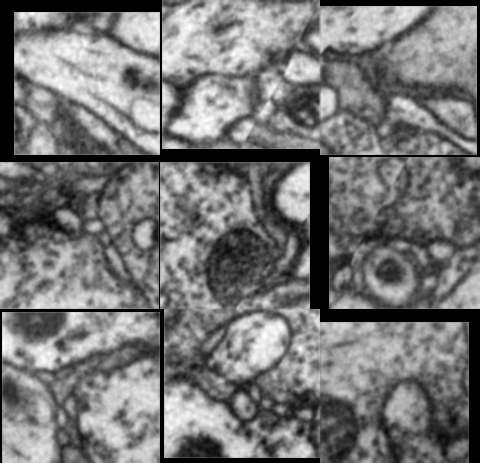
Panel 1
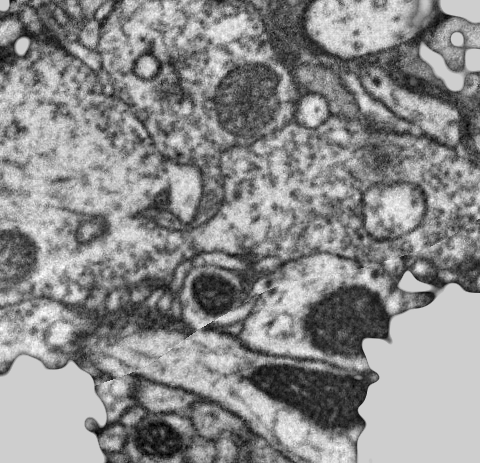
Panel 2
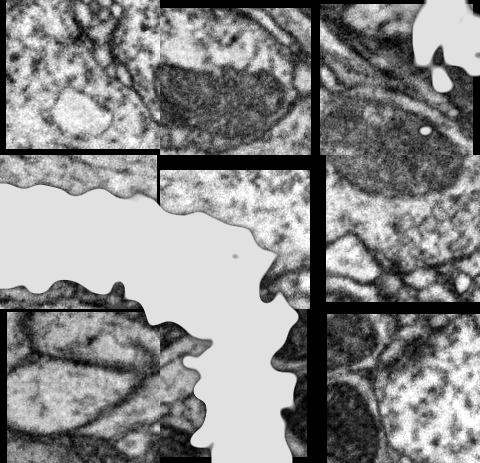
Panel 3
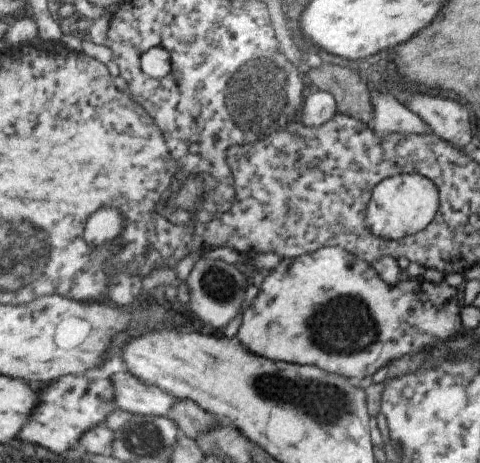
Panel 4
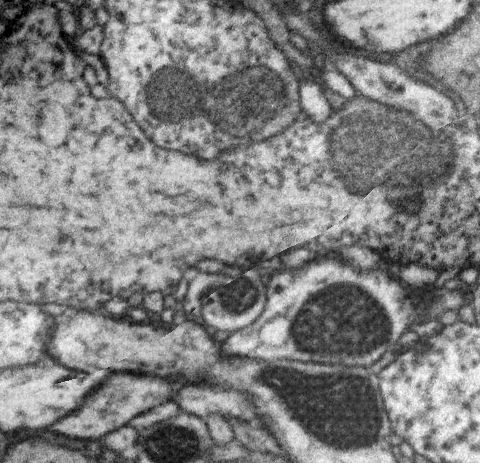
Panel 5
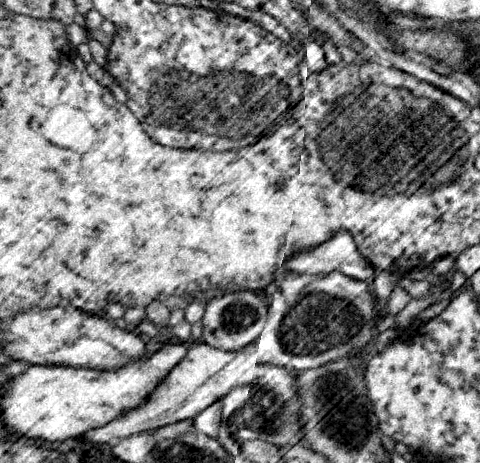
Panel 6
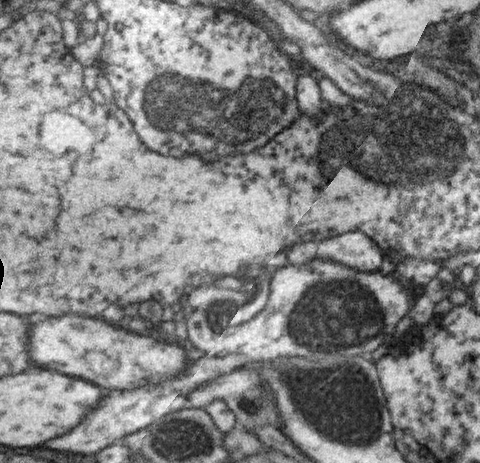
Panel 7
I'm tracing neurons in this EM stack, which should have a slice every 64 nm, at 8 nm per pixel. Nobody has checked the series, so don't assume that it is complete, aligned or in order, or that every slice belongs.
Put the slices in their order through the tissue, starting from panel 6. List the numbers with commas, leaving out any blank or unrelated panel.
6, 3, 7, 5, 2, 4, 1

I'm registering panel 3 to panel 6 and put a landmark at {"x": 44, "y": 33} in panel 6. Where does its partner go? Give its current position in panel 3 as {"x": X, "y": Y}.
{"x": 51, "y": 17}

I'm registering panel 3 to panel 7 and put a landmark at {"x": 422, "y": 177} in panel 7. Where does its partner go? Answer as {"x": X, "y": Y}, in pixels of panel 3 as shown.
{"x": 419, "y": 184}

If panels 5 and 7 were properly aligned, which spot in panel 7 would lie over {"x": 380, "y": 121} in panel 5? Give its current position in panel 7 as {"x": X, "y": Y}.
{"x": 396, "y": 102}

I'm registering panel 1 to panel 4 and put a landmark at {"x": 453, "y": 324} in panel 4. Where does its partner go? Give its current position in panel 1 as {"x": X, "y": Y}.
{"x": 143, "y": 316}

